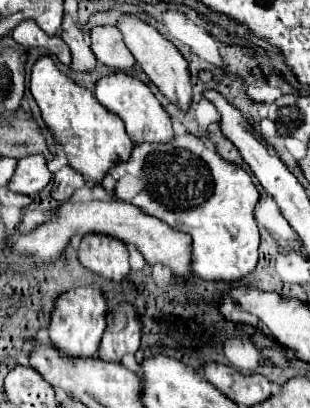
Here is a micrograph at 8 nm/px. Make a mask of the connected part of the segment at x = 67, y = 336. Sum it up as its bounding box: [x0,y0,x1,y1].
[49,286,105,358]

